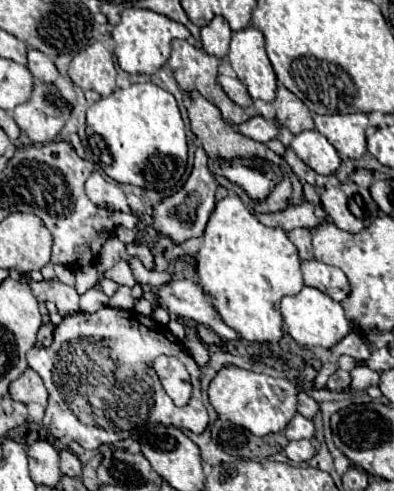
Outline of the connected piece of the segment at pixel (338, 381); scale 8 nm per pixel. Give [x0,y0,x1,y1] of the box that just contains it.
[327,369,351,391]

